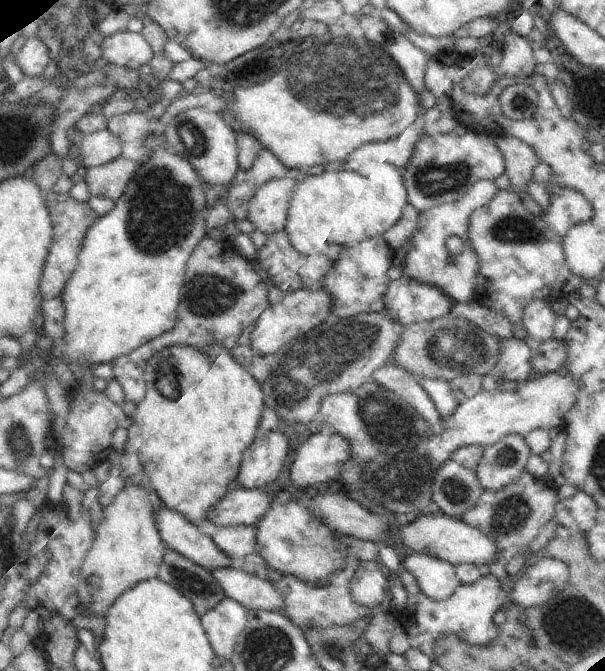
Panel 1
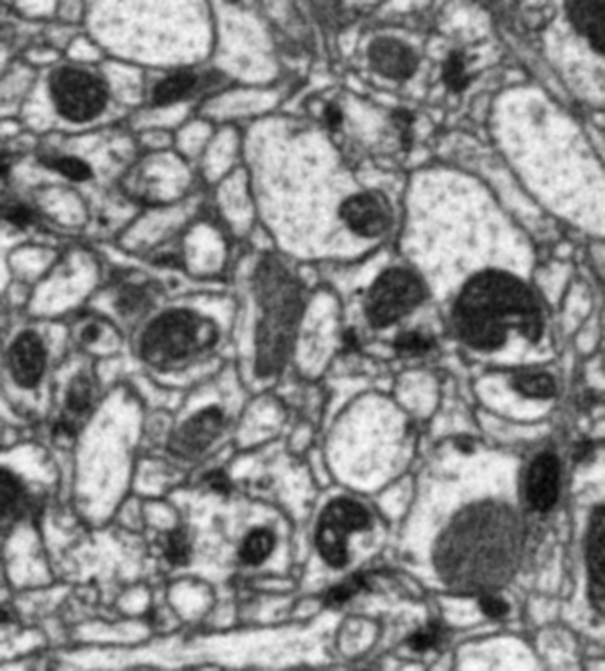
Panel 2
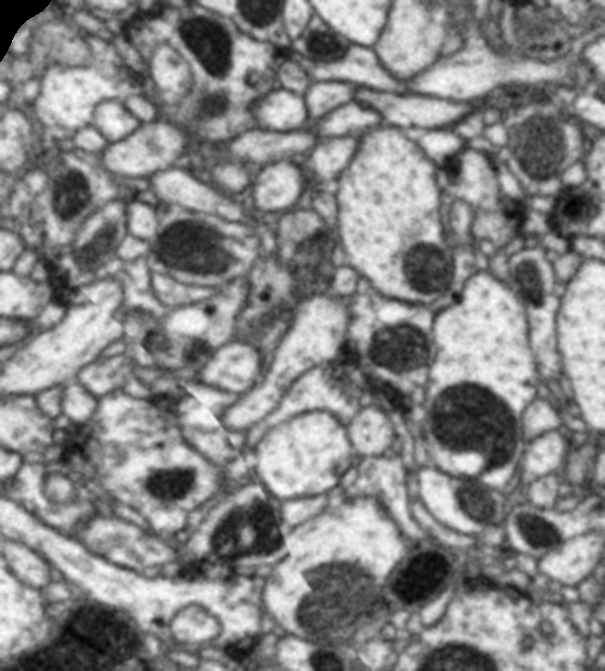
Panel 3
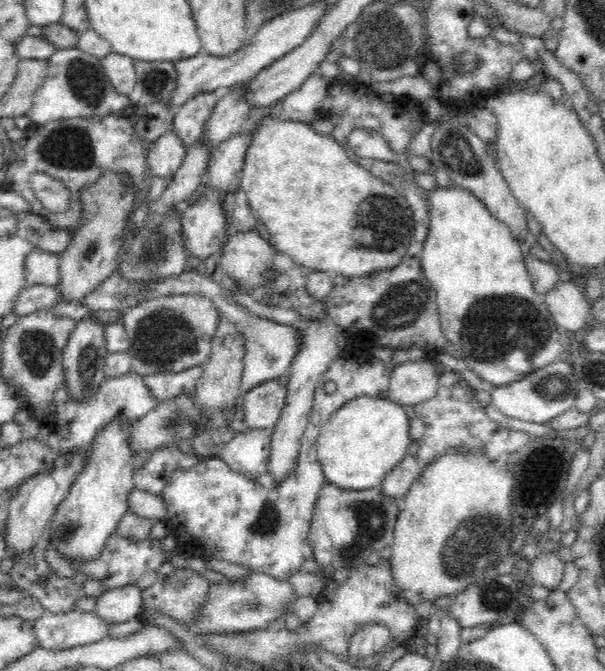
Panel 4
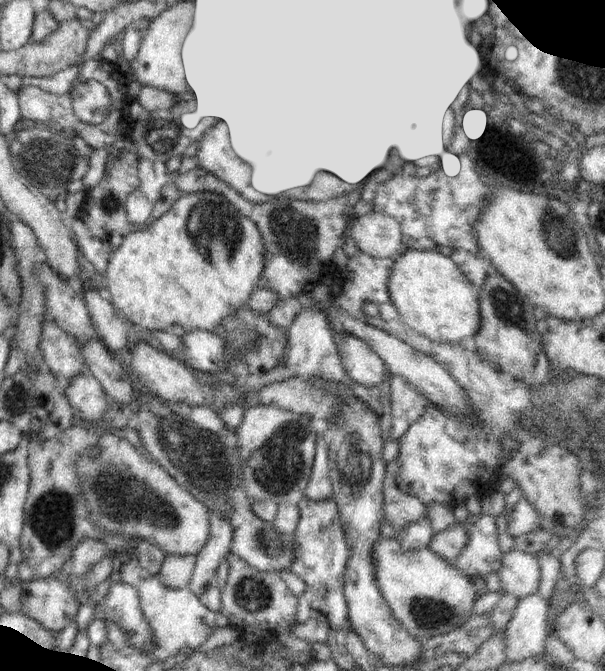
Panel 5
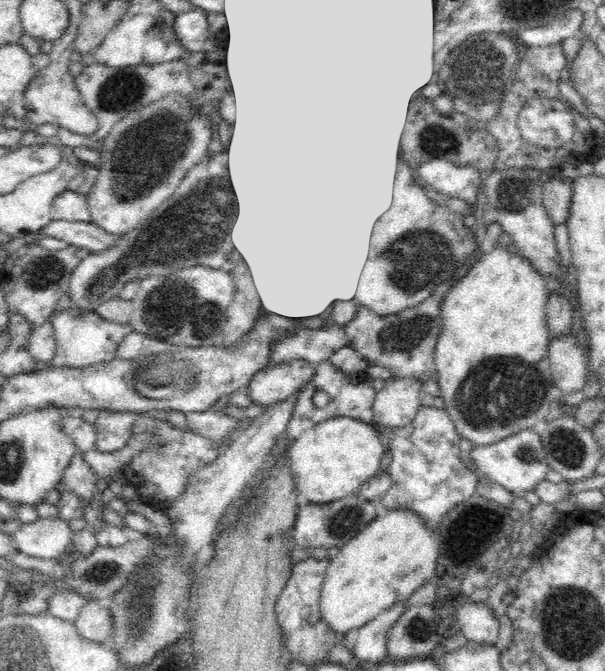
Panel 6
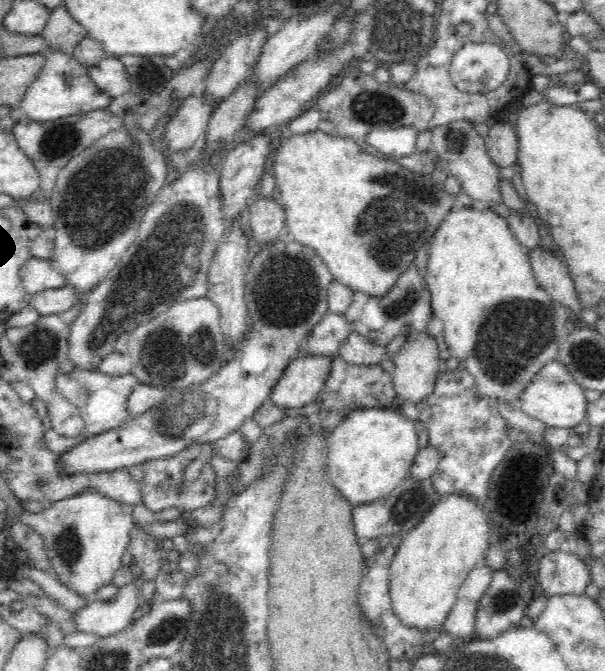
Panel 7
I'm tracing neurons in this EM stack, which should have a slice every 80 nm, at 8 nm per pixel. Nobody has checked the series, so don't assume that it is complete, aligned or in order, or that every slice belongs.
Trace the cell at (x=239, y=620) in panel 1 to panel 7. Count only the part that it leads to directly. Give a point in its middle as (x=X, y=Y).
(x=110, y=75)

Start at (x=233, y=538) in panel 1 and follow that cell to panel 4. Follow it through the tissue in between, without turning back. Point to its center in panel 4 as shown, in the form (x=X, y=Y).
(x=191, y=119)

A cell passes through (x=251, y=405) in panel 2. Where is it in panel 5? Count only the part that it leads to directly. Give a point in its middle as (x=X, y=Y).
(x=361, y=363)

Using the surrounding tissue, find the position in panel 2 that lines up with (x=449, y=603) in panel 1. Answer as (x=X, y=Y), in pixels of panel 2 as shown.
(x=1, y=258)

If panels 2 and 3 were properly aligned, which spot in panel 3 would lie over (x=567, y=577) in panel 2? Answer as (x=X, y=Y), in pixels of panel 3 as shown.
(x=387, y=662)

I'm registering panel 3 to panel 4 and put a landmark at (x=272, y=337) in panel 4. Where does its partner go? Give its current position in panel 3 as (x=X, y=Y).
(x=284, y=308)

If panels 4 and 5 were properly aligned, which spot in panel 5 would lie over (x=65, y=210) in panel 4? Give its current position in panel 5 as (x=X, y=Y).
(x=123, y=538)

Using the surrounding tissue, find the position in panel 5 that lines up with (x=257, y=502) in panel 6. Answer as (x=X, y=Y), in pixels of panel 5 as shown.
(x=481, y=381)

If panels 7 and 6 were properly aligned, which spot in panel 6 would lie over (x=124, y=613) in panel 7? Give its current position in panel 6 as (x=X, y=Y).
(x=52, y=543)

